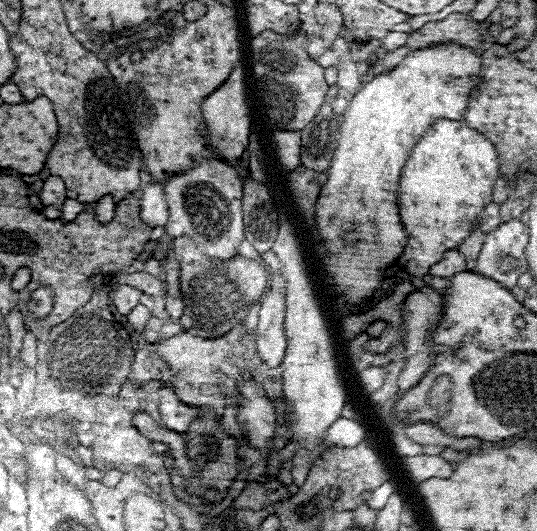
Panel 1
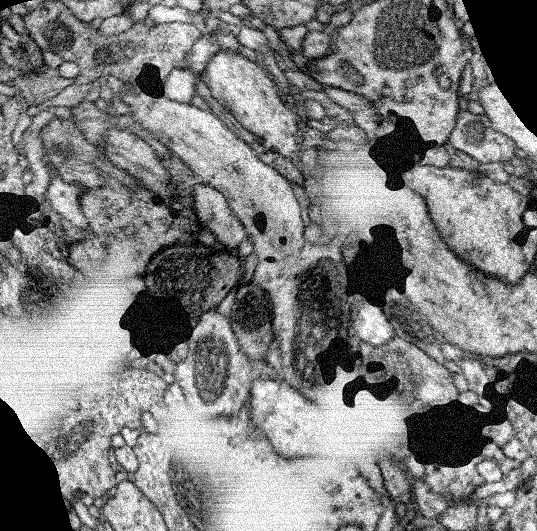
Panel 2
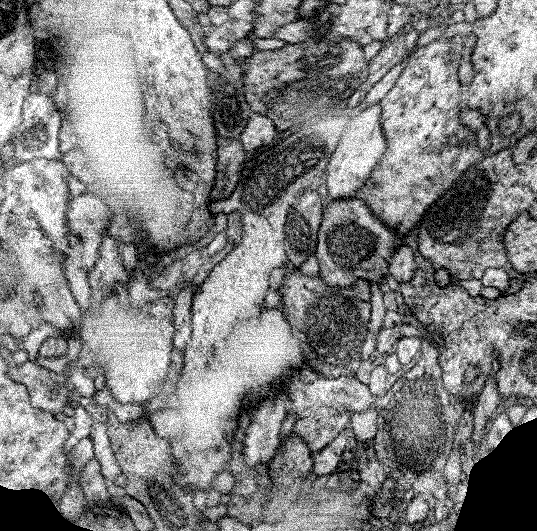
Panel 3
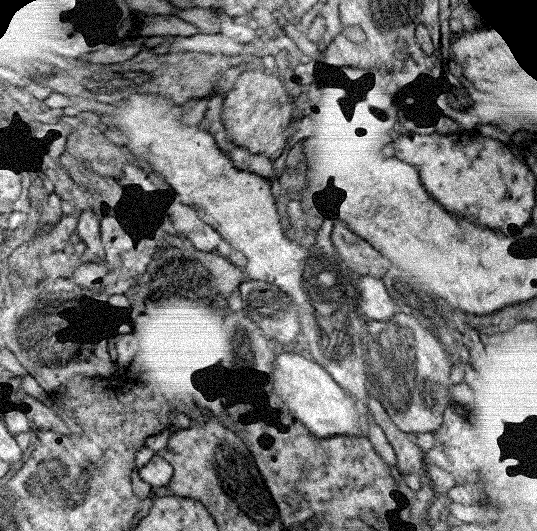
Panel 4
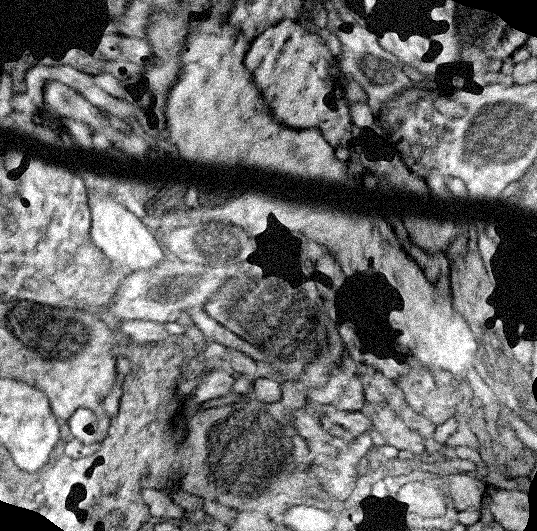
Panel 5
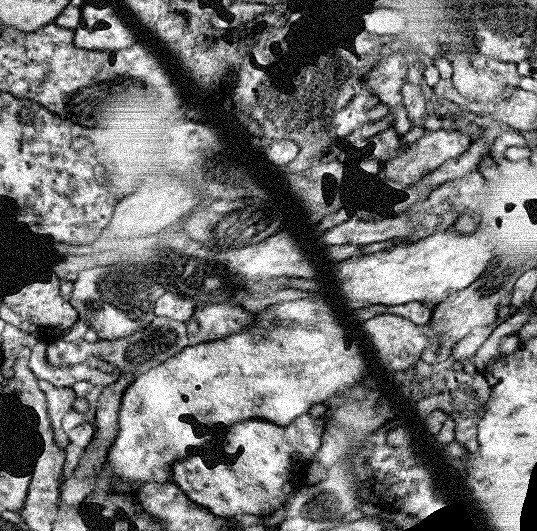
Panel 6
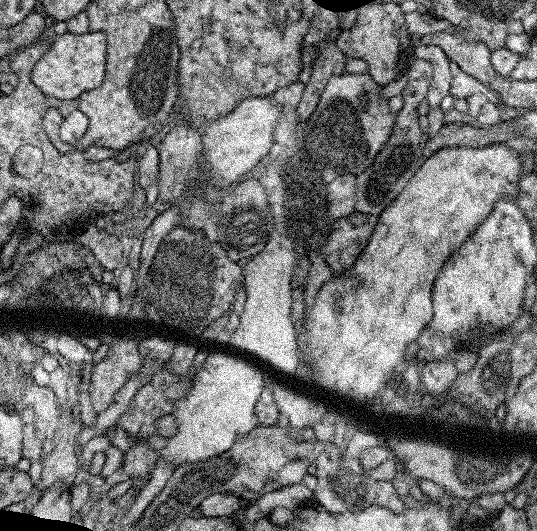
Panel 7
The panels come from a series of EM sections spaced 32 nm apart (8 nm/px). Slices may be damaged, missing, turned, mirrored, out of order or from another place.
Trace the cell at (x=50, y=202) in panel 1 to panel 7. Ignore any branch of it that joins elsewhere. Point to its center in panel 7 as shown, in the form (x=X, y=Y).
(x=73, y=129)

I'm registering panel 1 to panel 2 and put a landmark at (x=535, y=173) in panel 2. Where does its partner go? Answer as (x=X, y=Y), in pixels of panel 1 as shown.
(x=522, y=191)

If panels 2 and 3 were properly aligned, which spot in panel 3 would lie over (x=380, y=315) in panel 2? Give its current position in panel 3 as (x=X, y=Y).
(x=246, y=128)

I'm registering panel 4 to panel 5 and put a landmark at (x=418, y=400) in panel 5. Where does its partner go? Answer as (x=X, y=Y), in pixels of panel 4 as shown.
(x=96, y=164)

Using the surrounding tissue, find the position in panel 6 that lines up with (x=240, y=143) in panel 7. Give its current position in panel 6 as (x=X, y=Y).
(x=156, y=206)

